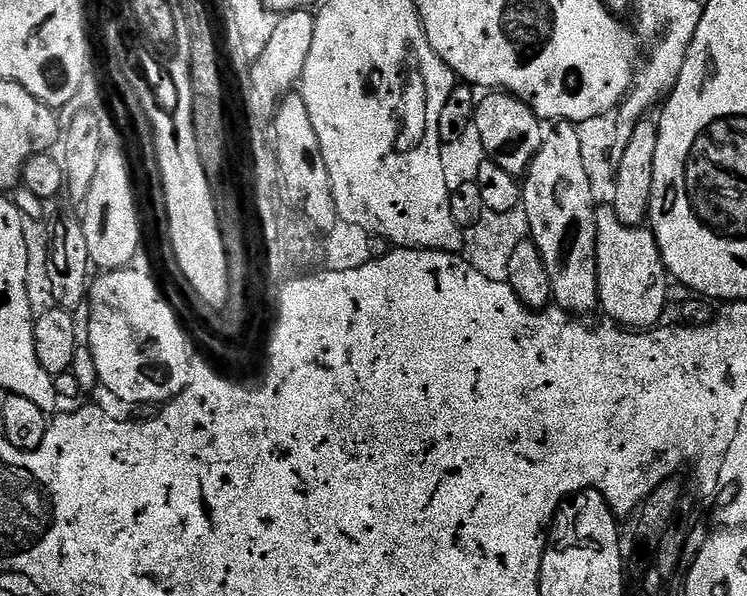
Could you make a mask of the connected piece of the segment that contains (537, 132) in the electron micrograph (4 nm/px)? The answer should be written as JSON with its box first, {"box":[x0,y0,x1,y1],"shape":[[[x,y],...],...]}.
{"box":[474,90,546,178],"shape":[[[492,90],[479,97],[474,123],[482,136],[487,159],[517,178],[527,173],[533,158],[544,145],[546,128],[540,117],[526,102],[503,90]]]}

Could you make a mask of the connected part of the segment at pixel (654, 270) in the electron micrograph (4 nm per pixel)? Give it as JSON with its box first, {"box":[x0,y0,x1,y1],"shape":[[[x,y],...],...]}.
{"box":[596,206,670,330],"shape":[[[600,206],[596,210],[596,273],[600,287],[599,307],[609,321],[629,330],[651,330],[661,323],[668,308],[668,284],[670,277],[664,267],[664,259],[656,241],[656,235],[647,227],[631,228],[622,223],[611,206]]]}

